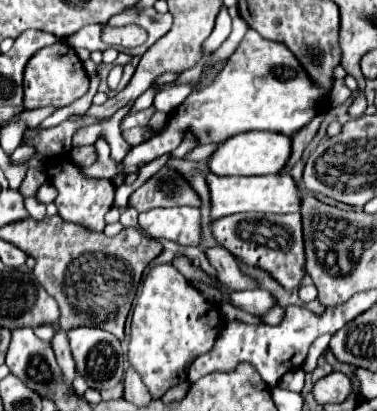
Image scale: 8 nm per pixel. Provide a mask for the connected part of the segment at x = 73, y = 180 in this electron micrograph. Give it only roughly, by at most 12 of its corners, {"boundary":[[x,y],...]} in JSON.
{"boundary":[[70,160],[48,168],[58,216],[104,230],[110,180],[88,180]]}

